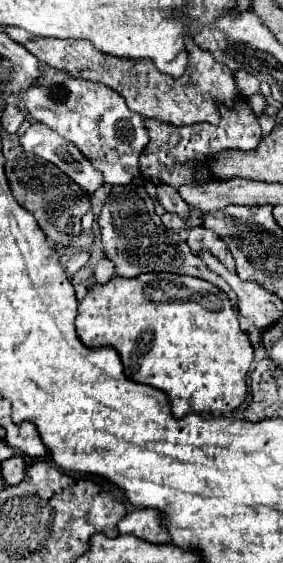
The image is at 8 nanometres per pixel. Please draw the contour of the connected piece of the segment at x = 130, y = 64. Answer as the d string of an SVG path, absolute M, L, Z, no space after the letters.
M34 37L32 41L24 43L24 47L42 63L60 69L74 77L84 77L96 83L104 83L118 91L132 111L140 113L142 117L154 117L172 125L190 125L190 123L218 123L220 113L216 109L216 101L224 101L232 105L234 95L238 93L234 75L226 65L218 63L208 51L200 49L192 37L186 37L186 53L190 53L190 61L186 65L186 73L174 81L174 77L166 77L166 73L158 73L154 61L150 59L126 59L126 57L110 57L104 53L94 51L90 41L74 41L74 39L44 39Z

